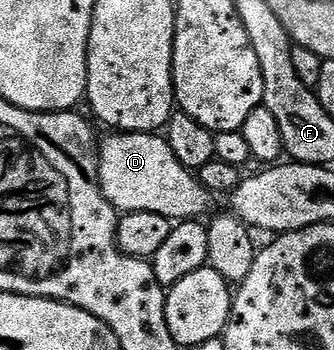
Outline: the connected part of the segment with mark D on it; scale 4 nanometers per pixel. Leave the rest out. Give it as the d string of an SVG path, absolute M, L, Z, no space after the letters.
M116 132L99 141L98 159L100 189L115 206L117 213L150 210L162 214L167 220L179 222L203 217L208 208L210 194L199 179L174 158L167 139L150 132Z

